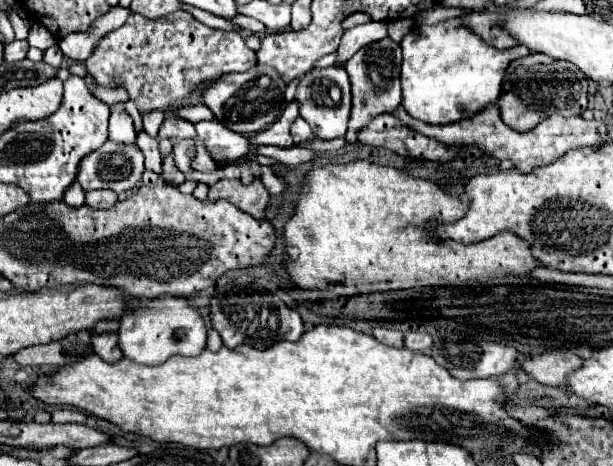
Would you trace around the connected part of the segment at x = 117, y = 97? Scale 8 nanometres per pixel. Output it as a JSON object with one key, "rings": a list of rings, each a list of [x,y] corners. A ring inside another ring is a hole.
{"rings":[[[98,83],[95,84],[93,95],[105,102],[107,105],[111,106],[115,103],[126,102],[129,100],[127,91],[124,88],[112,89],[108,87],[103,87]]]}

